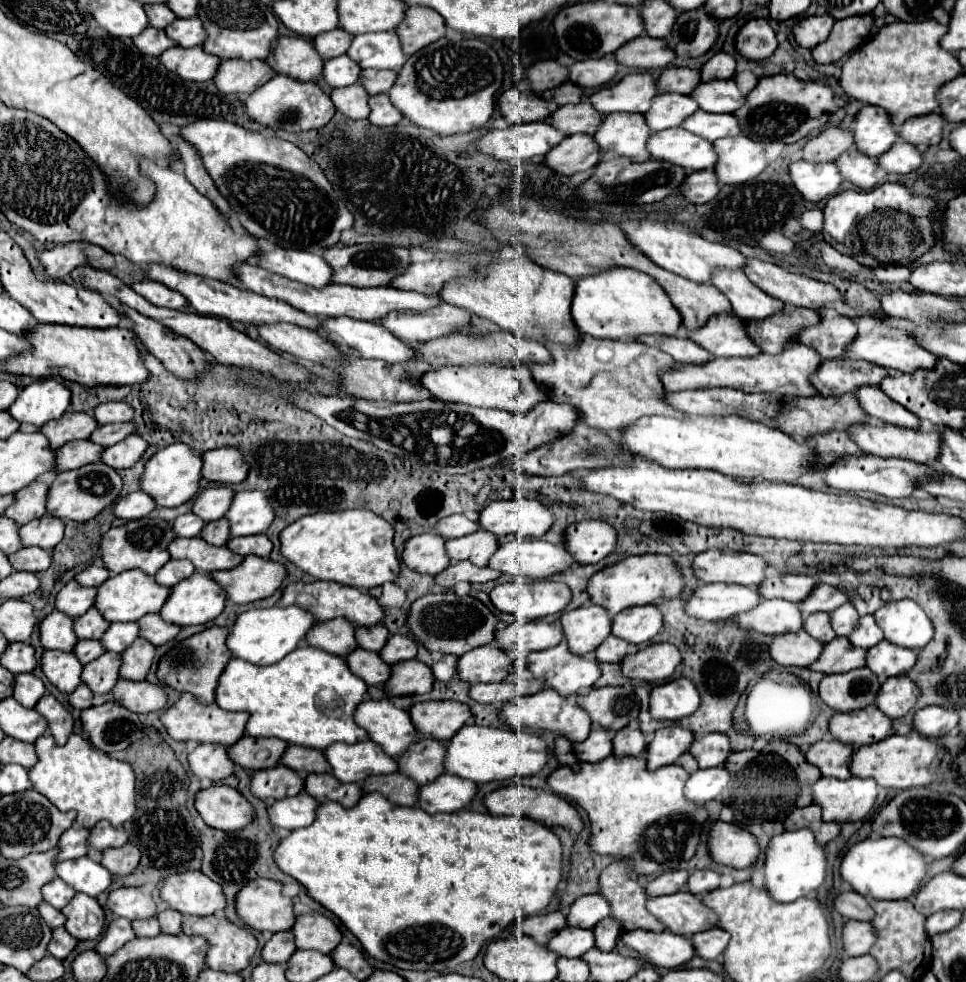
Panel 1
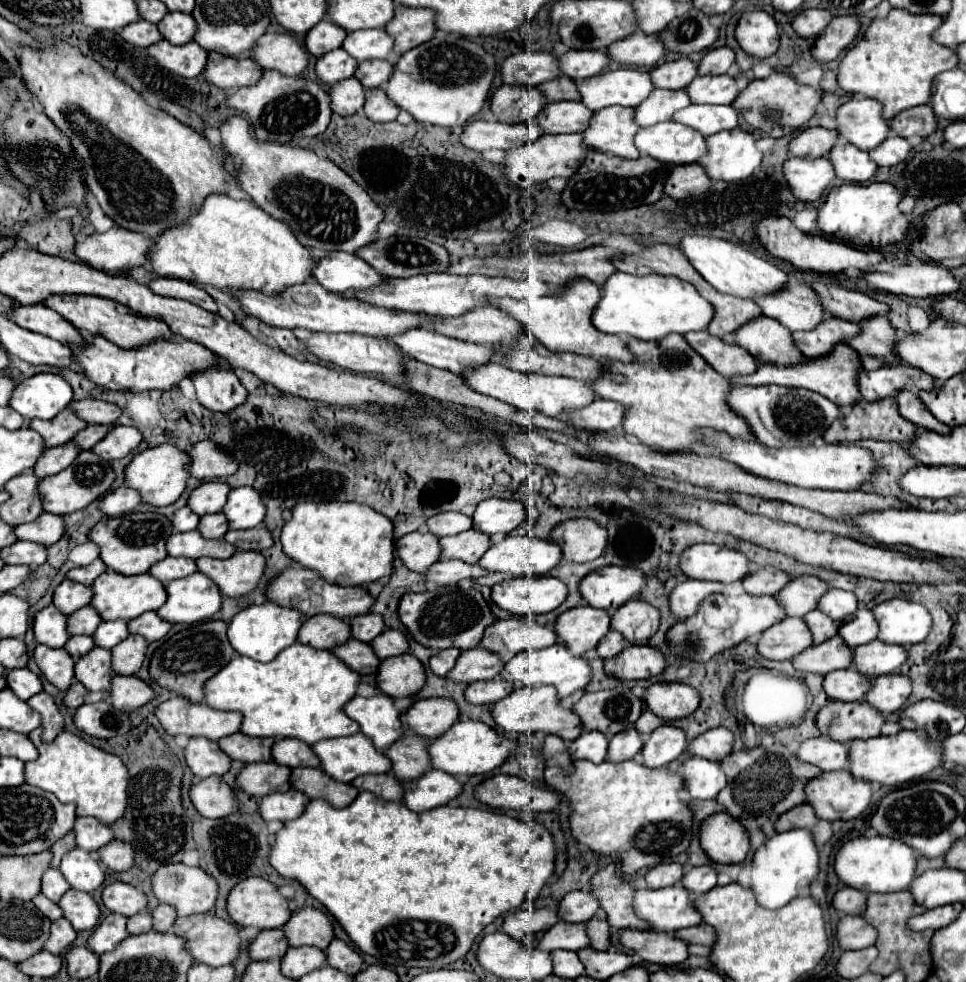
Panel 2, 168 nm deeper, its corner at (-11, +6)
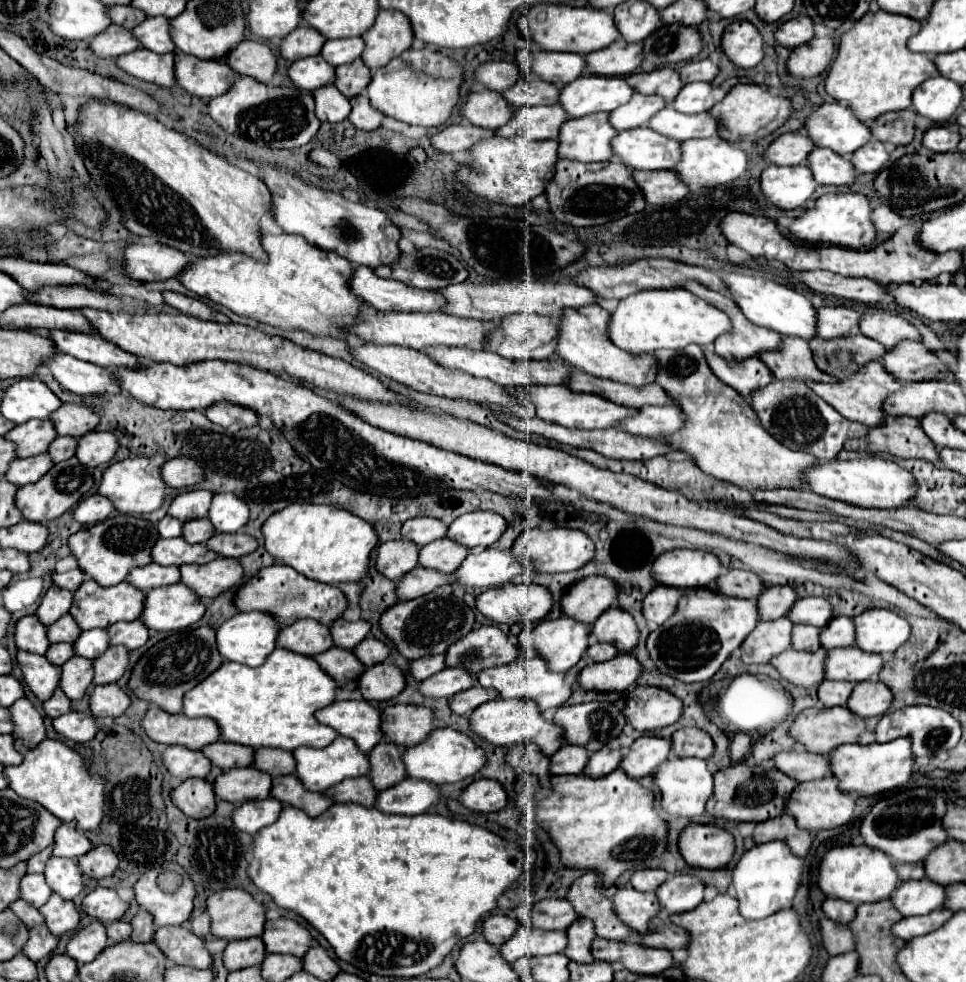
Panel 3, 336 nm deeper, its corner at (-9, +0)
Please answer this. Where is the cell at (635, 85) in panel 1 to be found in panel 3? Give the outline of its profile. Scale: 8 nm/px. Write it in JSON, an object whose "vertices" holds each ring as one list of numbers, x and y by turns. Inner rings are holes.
{"vertices":[[584,75,560,89,558,105,568,117,584,117,596,111,614,111,628,103,634,89,622,77]]}

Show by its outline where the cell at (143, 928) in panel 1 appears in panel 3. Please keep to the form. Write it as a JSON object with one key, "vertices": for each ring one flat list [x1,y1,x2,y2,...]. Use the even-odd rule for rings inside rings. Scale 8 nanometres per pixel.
{"vertices":[[114,921,114,923,106,925,106,935,108,935,108,941,110,941,110,943,128,941,128,939,130,939,130,933,132,933,132,925,130,925,130,923]]}

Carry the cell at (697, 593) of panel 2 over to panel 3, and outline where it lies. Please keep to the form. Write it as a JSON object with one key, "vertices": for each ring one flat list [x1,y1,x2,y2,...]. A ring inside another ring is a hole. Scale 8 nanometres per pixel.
{"vertices":[[656,585,654,591,650,591,650,595,646,595,646,599,642,599,644,619,648,623,662,625,676,611,676,605,678,605,680,597,682,597,680,589]]}

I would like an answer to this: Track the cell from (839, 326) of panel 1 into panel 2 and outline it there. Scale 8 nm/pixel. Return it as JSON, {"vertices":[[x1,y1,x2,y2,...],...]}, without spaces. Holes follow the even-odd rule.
{"vertices":[[884,315,864,319,860,325,860,333,846,343,858,353,860,363,864,369,878,369,882,365,894,363,892,345,898,339,894,327,890,327]]}

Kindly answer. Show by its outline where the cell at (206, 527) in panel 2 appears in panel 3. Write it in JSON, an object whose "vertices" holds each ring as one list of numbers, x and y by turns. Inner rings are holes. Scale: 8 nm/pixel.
{"vertices":[[206,517,186,521,182,527,182,537,188,543,206,543,212,535,214,535,214,527,212,527,210,519,206,519]]}

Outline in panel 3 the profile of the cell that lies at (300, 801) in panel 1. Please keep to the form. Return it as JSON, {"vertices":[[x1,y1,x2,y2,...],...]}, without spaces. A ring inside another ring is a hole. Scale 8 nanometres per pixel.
{"vertices":[[264,799,264,801,246,801,238,805,232,811,232,823,238,827,238,831,246,833,258,833,262,827,274,823,282,811,282,803,276,799]]}

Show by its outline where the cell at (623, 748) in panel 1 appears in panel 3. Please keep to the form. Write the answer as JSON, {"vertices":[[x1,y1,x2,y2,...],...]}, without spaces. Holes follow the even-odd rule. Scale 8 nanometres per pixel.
{"vertices":[[602,747,600,751,592,753,588,763,586,763,586,771,584,775,590,775,592,779,608,775,610,771,614,771,622,761,622,755,618,749,610,749,610,747]]}

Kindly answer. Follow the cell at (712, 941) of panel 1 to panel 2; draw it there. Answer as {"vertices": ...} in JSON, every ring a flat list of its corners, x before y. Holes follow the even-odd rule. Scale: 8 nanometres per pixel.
{"vertices":[[706,923,702,925,696,925,696,927,688,927,688,929,680,929,674,933,676,937,684,939,686,943,700,943,700,945,706,945,706,947,712,947,714,941,716,941,716,931,712,931,712,927,708,927]]}

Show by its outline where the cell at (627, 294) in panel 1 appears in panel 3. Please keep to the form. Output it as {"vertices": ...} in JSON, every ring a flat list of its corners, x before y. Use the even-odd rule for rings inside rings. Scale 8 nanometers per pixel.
{"vertices":[[686,289,640,291,622,299,610,319,612,343,632,355,654,353,660,349,682,349,690,343,708,345,724,333,730,333,730,319]]}

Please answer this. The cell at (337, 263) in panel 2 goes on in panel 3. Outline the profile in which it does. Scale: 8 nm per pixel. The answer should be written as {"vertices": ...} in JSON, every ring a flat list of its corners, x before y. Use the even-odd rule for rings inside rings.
{"vertices":[[356,267,358,271,350,279,352,291,362,297,368,305,378,311,396,311,396,313,434,313,438,311,438,295,432,291,422,291,416,287,408,287,394,279,382,279,374,275,370,267]]}

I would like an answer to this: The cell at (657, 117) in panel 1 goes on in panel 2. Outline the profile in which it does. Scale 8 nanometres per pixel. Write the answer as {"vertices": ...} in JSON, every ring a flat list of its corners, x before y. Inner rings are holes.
{"vertices":[[654,89,650,97,636,107,636,123,640,127,650,127,662,121,670,121,676,111,688,105,692,105,692,101,684,89,678,91]]}

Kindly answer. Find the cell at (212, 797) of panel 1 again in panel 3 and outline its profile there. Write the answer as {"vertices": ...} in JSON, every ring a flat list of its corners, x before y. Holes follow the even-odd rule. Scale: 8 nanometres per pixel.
{"vertices":[[186,779,176,789,170,791,172,803,188,817,202,819,214,813,216,797,212,785,204,779]]}

